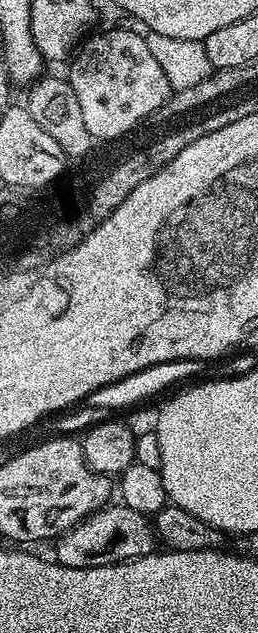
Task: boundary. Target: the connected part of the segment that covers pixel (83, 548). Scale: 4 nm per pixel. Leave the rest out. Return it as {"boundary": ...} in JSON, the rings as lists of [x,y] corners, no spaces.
{"boundary":[[[110,502],[105,508],[84,517],[75,528],[57,537],[53,559],[64,566],[91,568],[138,560],[156,551],[156,533],[151,517],[129,509],[124,503]]]}

